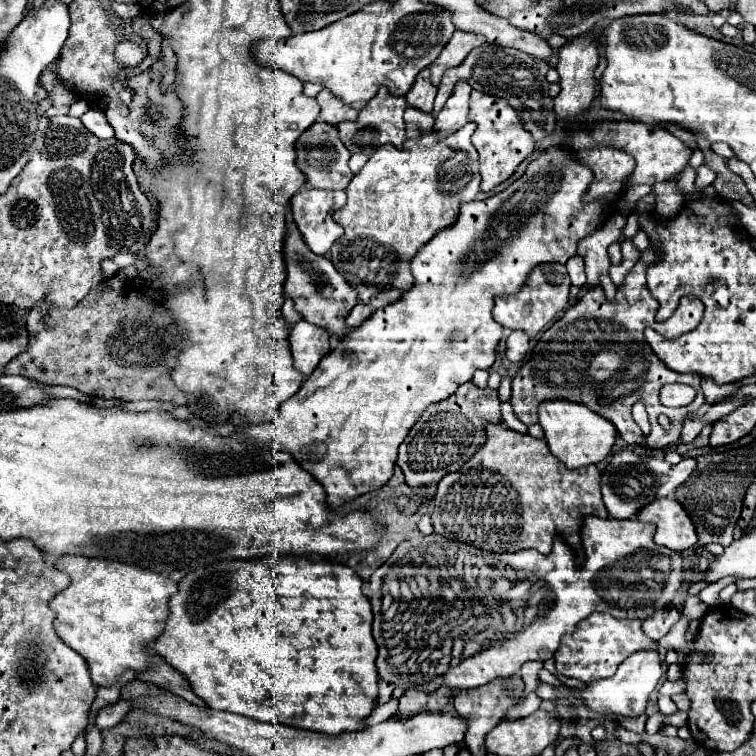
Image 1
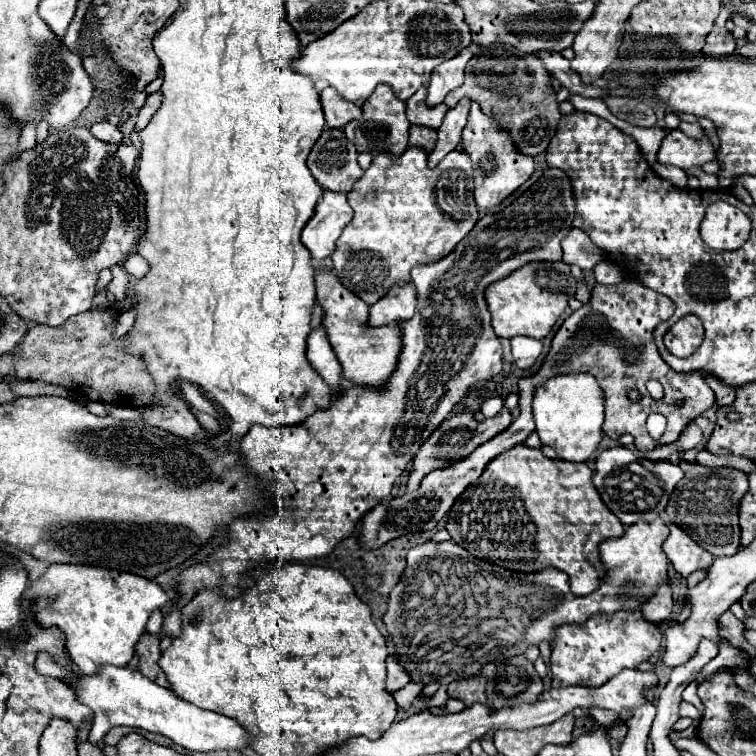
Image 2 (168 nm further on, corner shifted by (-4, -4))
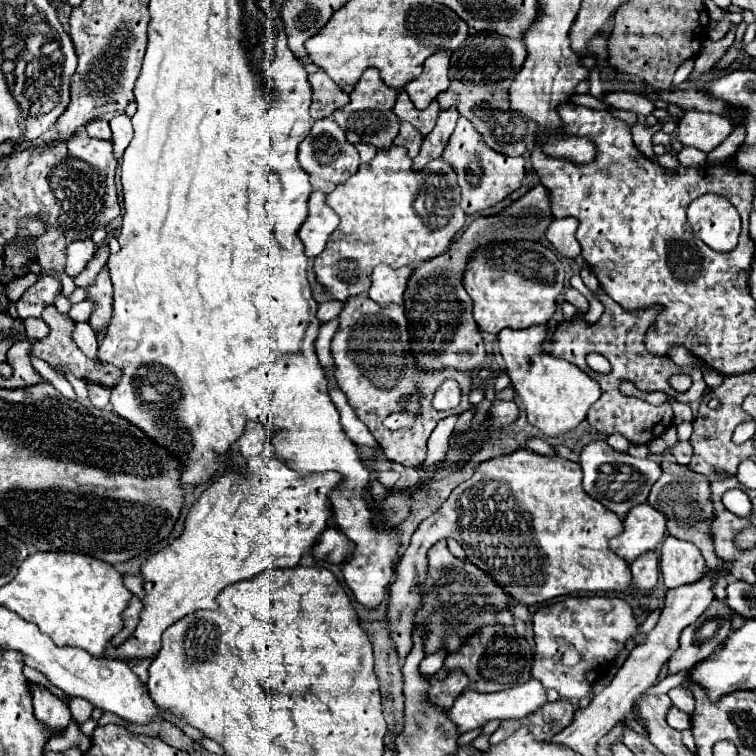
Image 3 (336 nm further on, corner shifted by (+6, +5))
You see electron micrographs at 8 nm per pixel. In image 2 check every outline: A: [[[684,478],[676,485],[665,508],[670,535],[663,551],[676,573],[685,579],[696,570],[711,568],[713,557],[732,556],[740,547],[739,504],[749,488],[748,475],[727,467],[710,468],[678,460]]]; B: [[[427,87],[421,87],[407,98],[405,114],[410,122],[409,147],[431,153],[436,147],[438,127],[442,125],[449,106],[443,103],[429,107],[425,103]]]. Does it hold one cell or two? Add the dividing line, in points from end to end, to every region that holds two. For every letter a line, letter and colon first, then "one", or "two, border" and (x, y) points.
A: two, border (669, 524), (678, 525), (713, 556)
B: two, border (411, 125), (424, 125), (437, 130)

